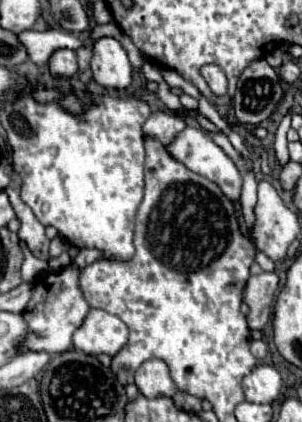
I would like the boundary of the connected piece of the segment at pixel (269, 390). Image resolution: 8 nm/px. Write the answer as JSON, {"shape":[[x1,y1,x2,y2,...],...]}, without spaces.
{"shape":[[258,364,242,380,242,390,244,390,248,402,270,404,272,400,278,398,280,388,282,388,282,376,270,364]]}

